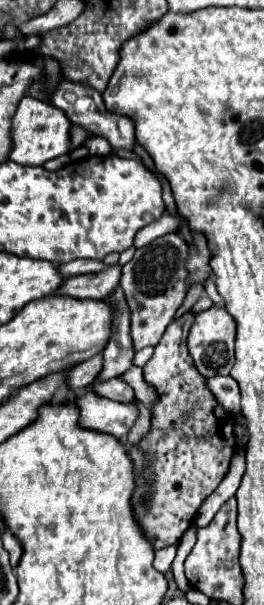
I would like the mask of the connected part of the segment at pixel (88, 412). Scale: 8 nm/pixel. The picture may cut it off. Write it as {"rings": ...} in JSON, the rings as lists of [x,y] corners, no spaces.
{"rings":[[[88,391],[84,397],[76,401],[76,405],[80,407],[82,427],[116,435],[124,445],[130,448],[127,433],[136,423],[136,417],[140,415],[138,401],[120,403],[120,401],[112,401],[106,397],[98,397],[96,393]]]}

